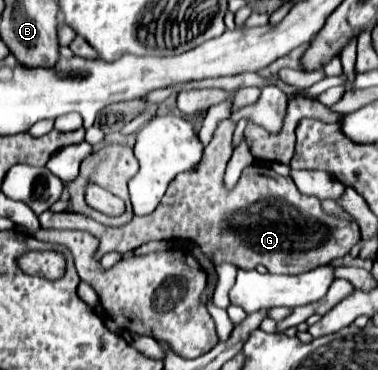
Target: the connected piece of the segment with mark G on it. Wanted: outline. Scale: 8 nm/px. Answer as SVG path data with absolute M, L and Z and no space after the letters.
M230 117L222 119L212 135L212 141L206 145L204 159L196 167L196 171L178 175L172 181L172 185L168 187L158 209L146 217L134 217L130 223L126 223L122 227L108 227L108 225L102 225L80 213L44 211L42 215L38 215L40 227L44 227L44 229L80 229L80 231L92 233L94 237L100 239L100 249L96 253L98 259L108 251L120 251L120 253L134 251L148 241L190 239L192 243L196 243L200 247L200 251L212 261L214 267L222 265L222 263L232 263L238 269L254 269L256 265L264 265L274 275L300 275L300 273L312 271L314 267L328 265L334 259L346 255L356 243L360 243L360 227L356 223L346 223L346 221L328 217L322 211L320 201L316 197L302 195L290 177L282 177L276 171L272 171L270 167L244 169L236 187L232 191L226 191L224 174L233 153L233 133L234 123L230 121Z

